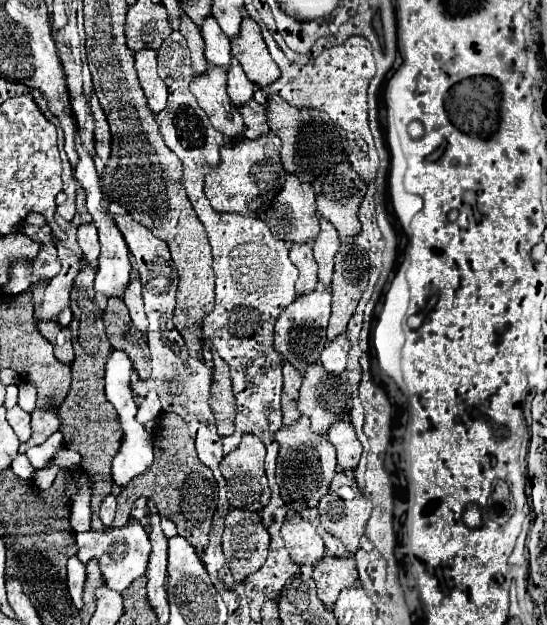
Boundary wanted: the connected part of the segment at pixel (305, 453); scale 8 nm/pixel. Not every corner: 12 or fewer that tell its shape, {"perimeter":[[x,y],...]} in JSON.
{"perimeter":[[301,416],[275,434],[277,484],[297,514],[329,494],[333,444]]}

